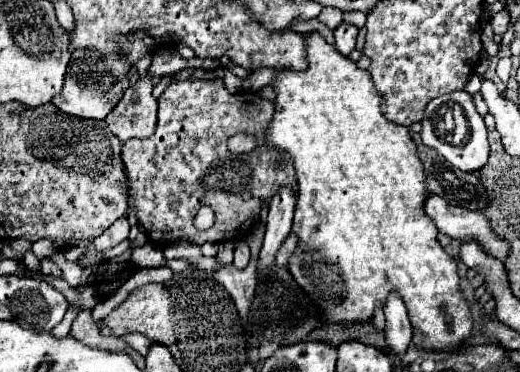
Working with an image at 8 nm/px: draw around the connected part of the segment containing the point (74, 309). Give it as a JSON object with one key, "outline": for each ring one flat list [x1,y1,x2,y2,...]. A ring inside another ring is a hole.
{"outline":[[70,305,63,320,56,325,51,333,58,338,66,337,70,333,71,325,80,311,76,305]]}

